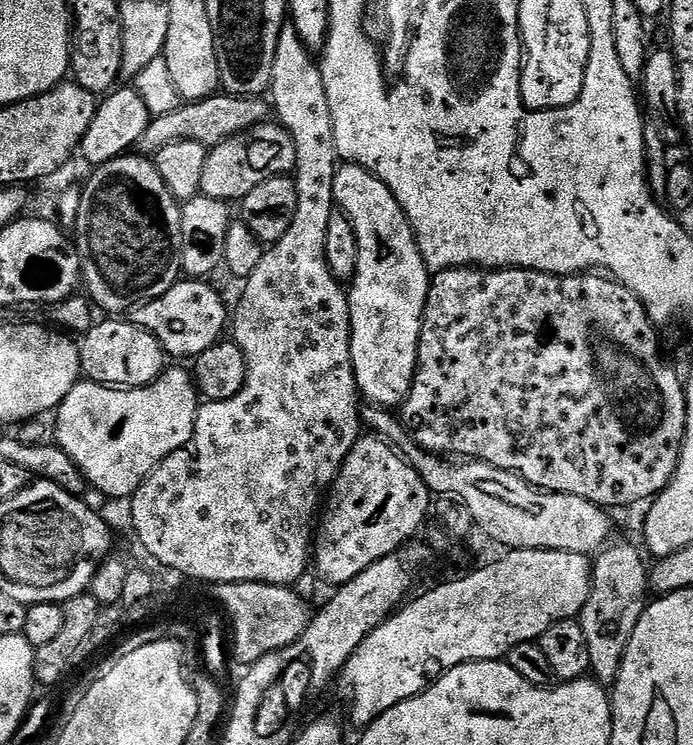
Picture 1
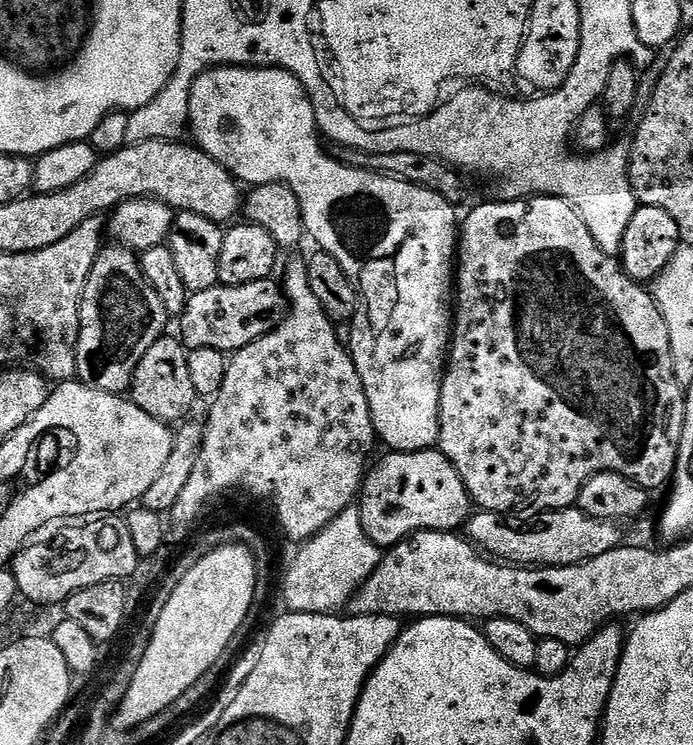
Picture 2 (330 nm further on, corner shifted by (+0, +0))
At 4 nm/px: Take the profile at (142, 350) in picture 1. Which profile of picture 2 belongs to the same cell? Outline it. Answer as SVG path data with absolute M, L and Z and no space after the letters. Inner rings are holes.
M171 334L161 336L158 342L154 342L154 346L150 346L150 350L146 350L142 362L138 362L134 370L130 389L130 399L133 404L146 410L150 418L160 420L169 426L183 421L187 417L184 415L198 403L196 391L190 379L189 349L175 335L172 336Z

